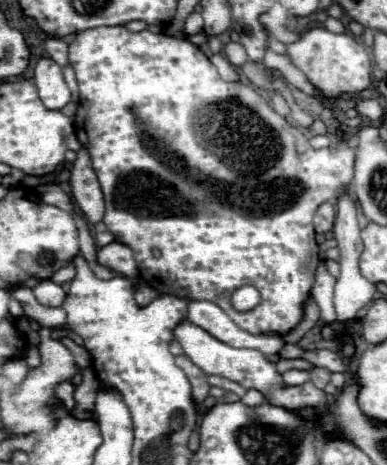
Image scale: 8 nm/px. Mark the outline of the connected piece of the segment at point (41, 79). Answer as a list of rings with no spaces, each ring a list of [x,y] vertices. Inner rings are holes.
[[[40,58],[34,68],[34,84],[40,100],[50,110],[60,110],[70,102],[70,90],[64,82],[62,68],[52,58]]]

